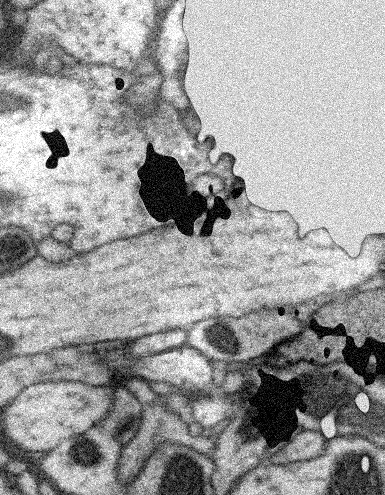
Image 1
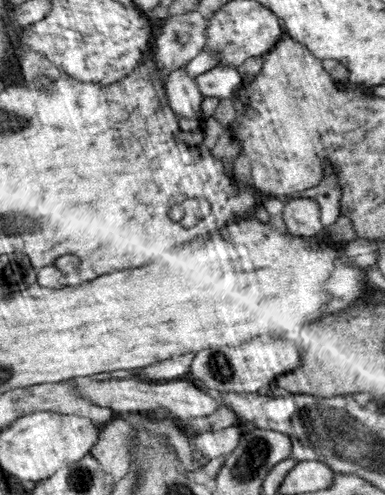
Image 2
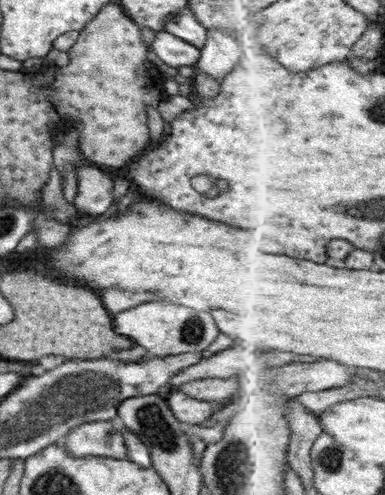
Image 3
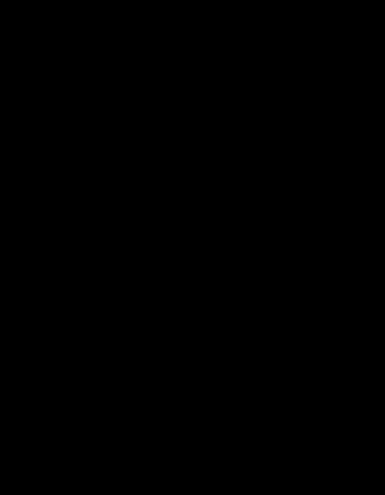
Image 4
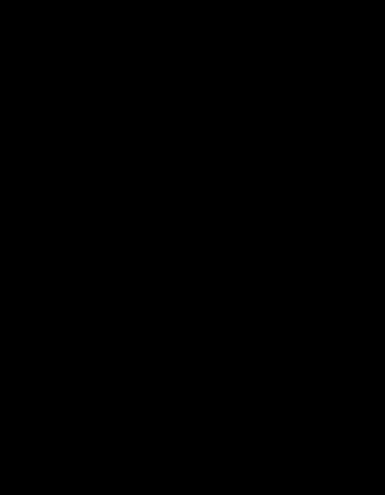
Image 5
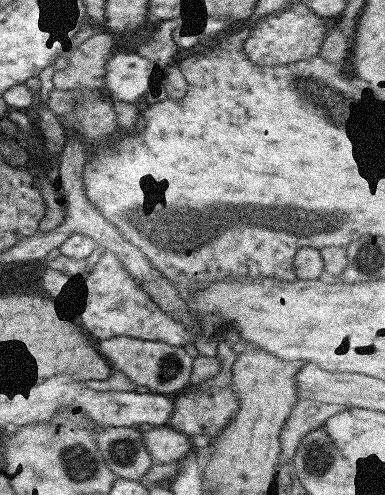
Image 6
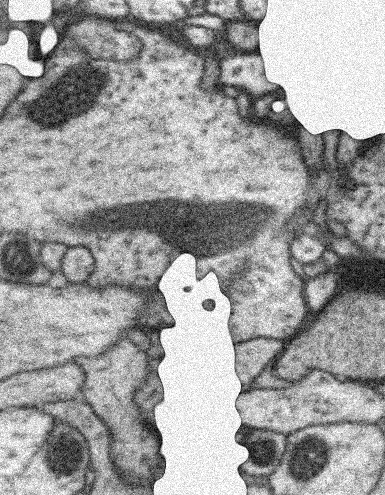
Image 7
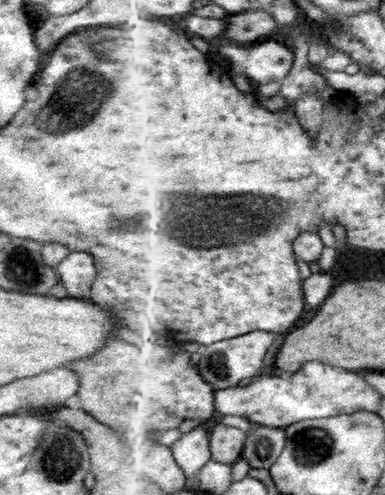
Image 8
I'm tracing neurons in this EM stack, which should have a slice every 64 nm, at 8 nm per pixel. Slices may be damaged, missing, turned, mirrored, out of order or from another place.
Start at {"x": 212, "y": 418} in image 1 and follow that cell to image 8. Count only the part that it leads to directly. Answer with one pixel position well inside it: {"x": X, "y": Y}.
{"x": 228, "y": 443}

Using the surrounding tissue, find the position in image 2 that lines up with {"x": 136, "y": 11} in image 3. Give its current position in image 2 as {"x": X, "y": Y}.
{"x": 264, "y": 39}

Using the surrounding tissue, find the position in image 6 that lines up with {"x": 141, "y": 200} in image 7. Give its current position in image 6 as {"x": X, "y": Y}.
{"x": 243, "y": 200}

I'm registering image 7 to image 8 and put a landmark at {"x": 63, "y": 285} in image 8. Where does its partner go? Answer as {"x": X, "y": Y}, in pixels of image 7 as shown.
{"x": 64, "y": 277}

